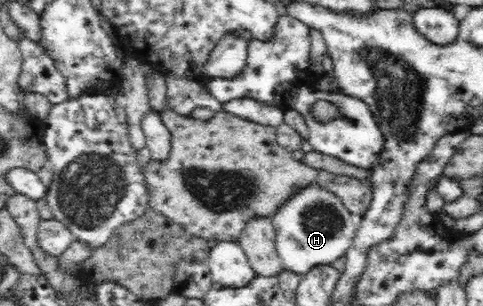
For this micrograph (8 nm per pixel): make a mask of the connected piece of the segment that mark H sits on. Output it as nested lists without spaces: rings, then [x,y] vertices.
[[[320,183],[299,185],[271,215],[276,231],[276,248],[284,270],[306,274],[317,266],[331,265],[346,255],[355,239],[359,217],[345,207],[344,201]]]

